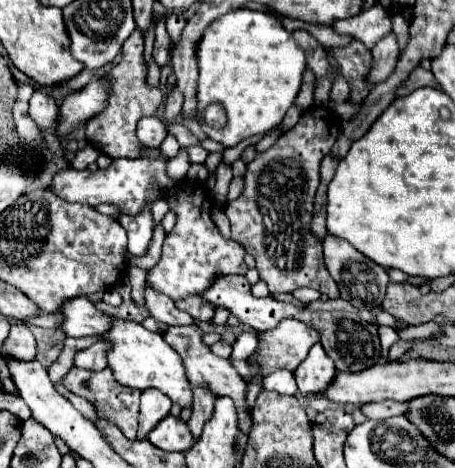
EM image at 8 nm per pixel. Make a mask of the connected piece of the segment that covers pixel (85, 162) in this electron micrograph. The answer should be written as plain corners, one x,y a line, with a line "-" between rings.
87,145
85,149
81,149
81,151
75,153
75,159
71,161
71,167
75,167
75,169
87,169
97,159
97,155
99,155
99,151
93,145

